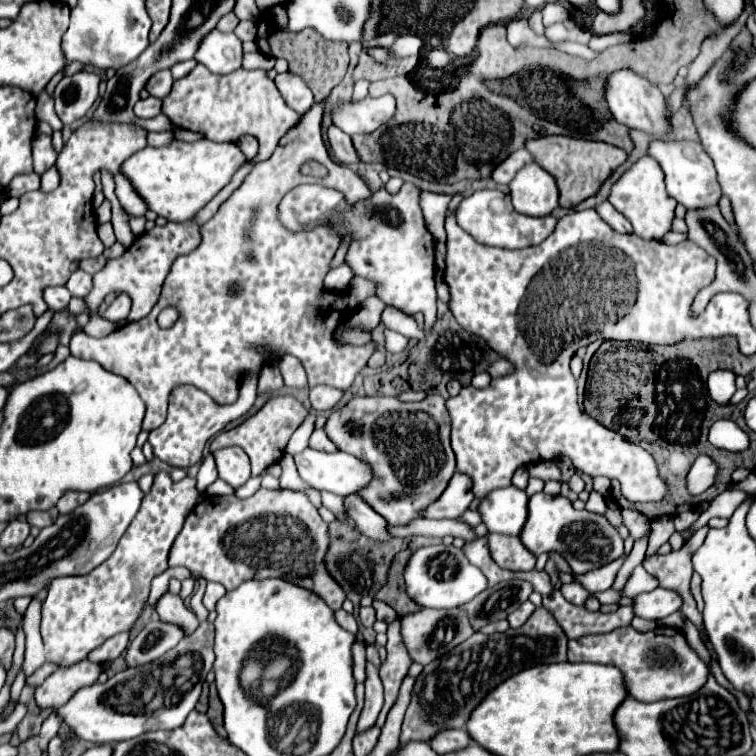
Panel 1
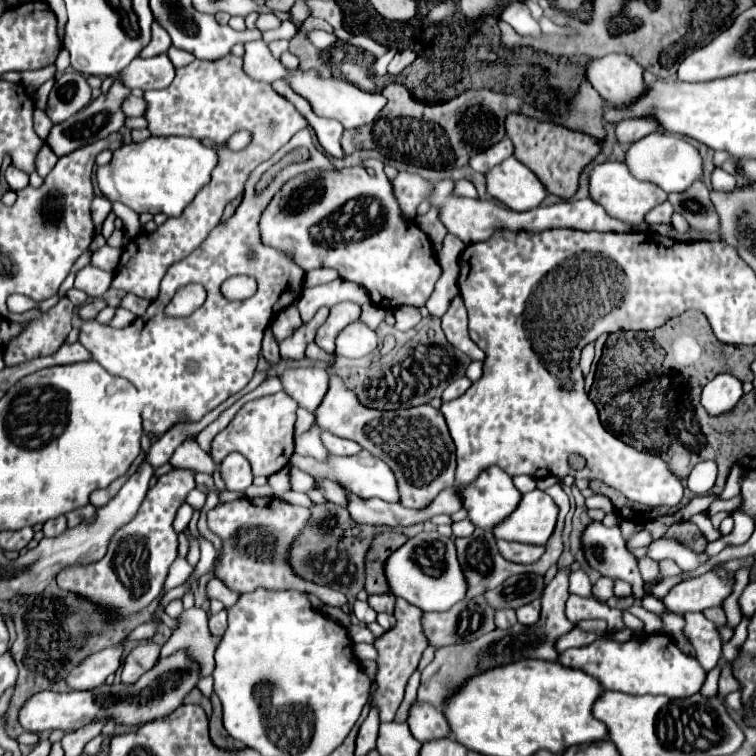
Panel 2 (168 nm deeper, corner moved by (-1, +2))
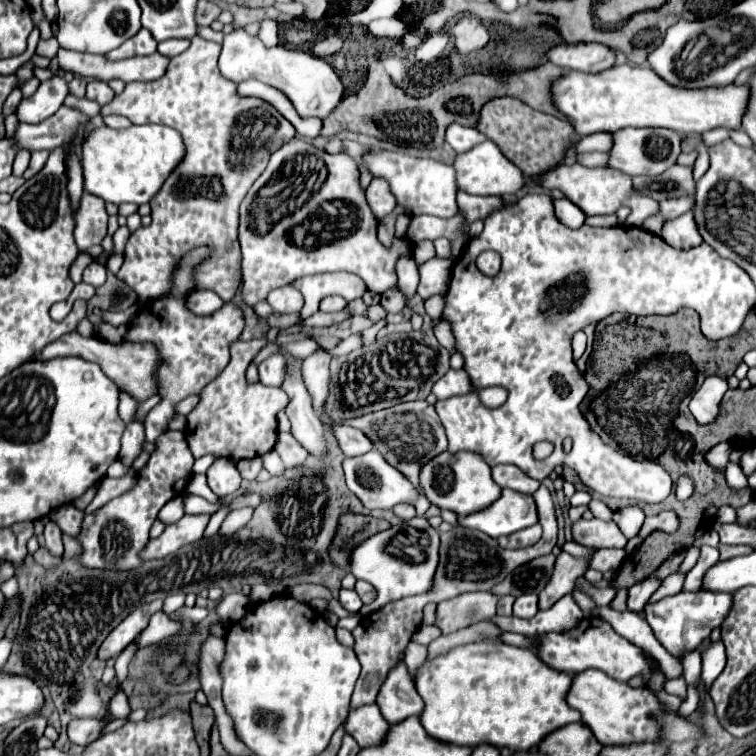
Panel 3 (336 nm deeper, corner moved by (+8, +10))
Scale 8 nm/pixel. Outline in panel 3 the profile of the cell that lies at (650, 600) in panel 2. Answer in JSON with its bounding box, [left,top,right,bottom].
[645,592,731,662]

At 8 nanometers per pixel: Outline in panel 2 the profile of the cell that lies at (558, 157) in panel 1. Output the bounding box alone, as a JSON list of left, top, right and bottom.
[506,114,602,200]

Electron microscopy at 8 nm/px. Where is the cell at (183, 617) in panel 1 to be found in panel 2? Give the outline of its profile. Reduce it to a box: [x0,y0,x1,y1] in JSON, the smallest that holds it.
[162,608,220,676]

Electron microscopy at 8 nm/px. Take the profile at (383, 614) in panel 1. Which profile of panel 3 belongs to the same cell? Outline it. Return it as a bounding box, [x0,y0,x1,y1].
[355,580,377,604]

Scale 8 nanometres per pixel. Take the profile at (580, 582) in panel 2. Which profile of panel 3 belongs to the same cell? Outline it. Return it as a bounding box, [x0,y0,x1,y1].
[577,580,615,606]

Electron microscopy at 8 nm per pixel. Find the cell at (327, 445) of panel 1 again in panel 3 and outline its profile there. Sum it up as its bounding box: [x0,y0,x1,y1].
[335,426,373,456]

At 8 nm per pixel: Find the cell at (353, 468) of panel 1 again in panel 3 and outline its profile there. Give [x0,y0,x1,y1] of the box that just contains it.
[343,450,431,516]

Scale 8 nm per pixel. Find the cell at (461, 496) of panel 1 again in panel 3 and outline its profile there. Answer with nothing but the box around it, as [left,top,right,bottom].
[281,354,325,456]

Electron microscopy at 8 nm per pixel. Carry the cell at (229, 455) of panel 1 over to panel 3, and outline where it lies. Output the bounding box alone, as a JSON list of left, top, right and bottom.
[207,458,241,498]

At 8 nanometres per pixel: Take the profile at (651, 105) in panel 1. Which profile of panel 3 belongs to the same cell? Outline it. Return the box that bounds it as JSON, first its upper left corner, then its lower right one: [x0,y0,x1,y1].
[547,44,615,74]

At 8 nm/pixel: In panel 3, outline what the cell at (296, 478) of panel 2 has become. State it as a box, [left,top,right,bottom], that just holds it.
[237,458,263,480]

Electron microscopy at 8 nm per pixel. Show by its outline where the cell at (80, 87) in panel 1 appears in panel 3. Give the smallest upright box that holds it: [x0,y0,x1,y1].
[15,76,69,124]

